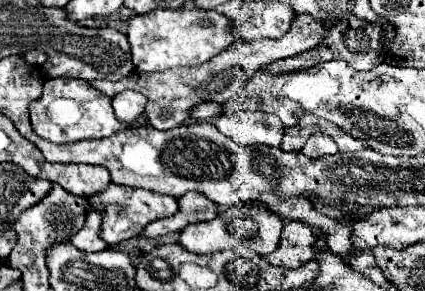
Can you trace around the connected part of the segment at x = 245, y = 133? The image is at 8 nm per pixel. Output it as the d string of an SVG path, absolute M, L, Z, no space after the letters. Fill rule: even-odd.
M240 111L230 115L220 115L216 127L220 133L244 145L280 147L284 137L282 121L276 115L264 111L254 111L254 113Z

